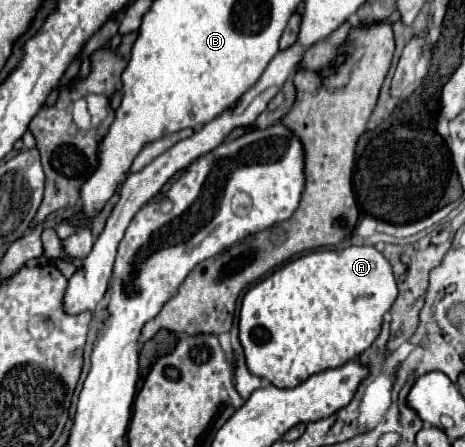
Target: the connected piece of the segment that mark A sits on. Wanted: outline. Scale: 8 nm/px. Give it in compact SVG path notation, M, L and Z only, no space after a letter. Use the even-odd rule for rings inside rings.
M348 246L344 250L318 250L296 258L256 286L252 286L240 308L240 342L248 370L268 378L278 388L294 388L314 374L338 368L362 354L378 338L384 314L392 308L398 286L390 262L374 246Z

